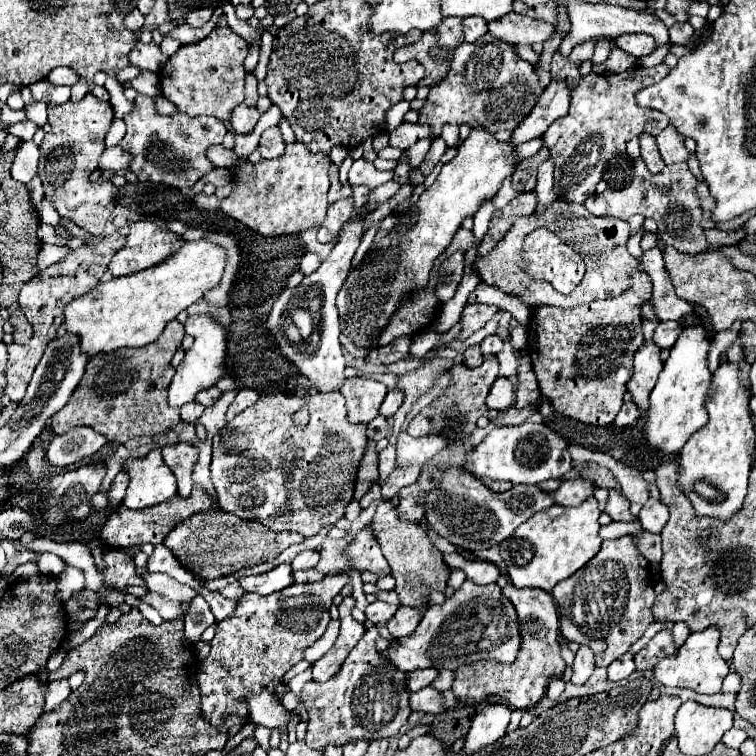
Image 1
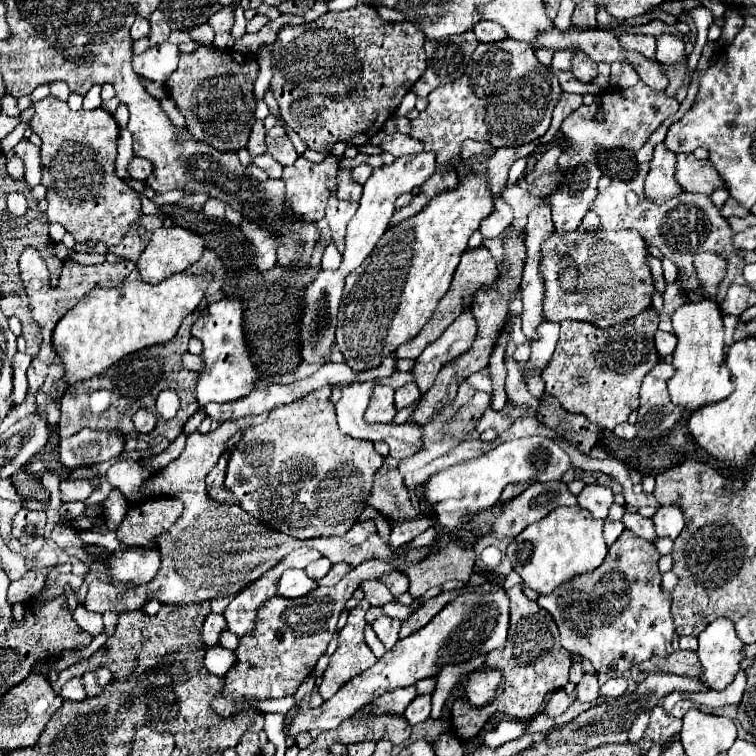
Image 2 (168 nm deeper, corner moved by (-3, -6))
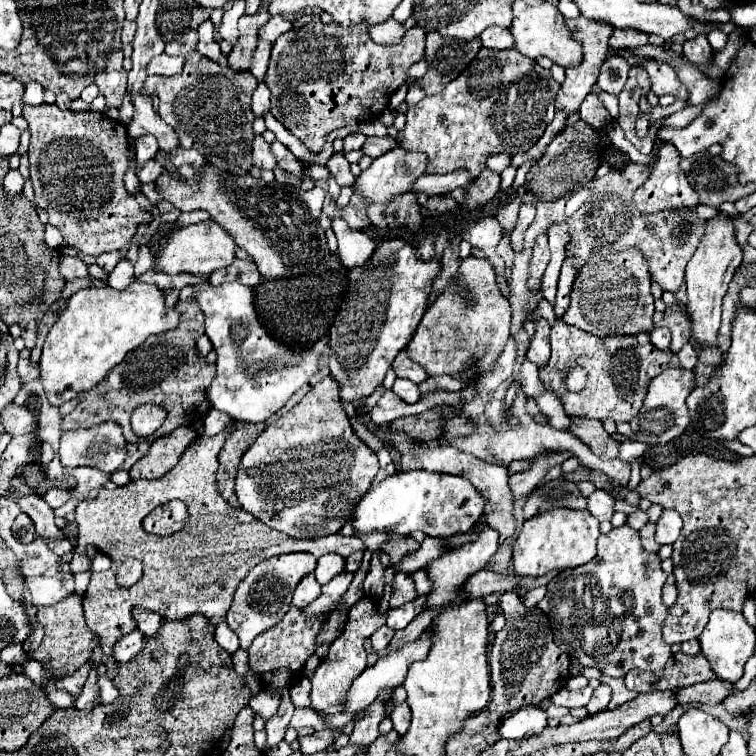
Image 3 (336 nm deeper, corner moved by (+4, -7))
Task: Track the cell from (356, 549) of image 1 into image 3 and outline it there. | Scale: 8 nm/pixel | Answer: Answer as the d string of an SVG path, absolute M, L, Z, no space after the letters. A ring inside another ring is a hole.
M397 574L395 582L393 582L393 594L391 594L389 606L399 608L399 606L403 606L407 602L413 602L415 598L419 598L419 594L415 592L411 576L409 574Z

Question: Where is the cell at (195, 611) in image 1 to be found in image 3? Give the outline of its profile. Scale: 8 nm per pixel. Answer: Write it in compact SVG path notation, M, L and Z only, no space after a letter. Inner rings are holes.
M221 622L217 628L215 628L215 640L229 652L229 654L235 654L239 650L239 638L237 634L227 626L227 622Z

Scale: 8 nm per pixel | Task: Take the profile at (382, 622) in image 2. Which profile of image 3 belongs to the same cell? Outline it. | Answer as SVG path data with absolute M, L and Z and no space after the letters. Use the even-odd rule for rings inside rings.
M381 626L381 628L371 636L371 646L373 646L373 650L379 652L379 650L387 648L387 644L389 644L391 638L393 638L393 634L395 634L395 630L391 630L389 626Z

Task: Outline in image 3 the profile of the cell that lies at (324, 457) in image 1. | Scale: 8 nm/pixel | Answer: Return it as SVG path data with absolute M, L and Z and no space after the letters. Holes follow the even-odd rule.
M327 376L243 454L235 492L241 506L263 524L293 538L319 538L339 532L377 470L377 454L355 436L339 402L339 386Z

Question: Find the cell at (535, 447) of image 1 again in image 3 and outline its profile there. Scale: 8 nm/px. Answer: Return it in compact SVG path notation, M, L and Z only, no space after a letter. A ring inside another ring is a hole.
M405 470L387 476L379 484L371 486L351 512L353 530L359 534L367 532L389 532L411 536L421 530L427 536L445 538L455 532L467 532L483 516L483 496L463 476L439 474L427 470Z

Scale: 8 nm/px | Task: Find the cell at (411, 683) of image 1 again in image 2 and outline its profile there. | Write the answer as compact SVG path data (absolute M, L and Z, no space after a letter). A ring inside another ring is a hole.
M404 687L404 689L392 689L392 693L384 693L380 699L374 701L372 709L376 709L378 713L390 713L390 715L402 715L406 711L406 707L410 705L410 701L414 701L416 697L416 687Z

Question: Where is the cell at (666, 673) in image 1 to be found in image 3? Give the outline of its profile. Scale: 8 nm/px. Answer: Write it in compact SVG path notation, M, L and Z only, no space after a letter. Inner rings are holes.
M713 610L709 616L709 624L699 636L701 642L701 654L711 662L711 668L721 680L737 682L743 676L745 662L753 656L755 650L755 628L747 624L741 612L729 612L729 610Z

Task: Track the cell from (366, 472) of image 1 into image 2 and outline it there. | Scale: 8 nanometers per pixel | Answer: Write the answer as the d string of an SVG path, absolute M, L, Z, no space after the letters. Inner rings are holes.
M378 469L368 505L384 513L392 525L398 521L414 519L420 513L416 505L412 505L410 493L404 487L404 479L400 477L398 469Z

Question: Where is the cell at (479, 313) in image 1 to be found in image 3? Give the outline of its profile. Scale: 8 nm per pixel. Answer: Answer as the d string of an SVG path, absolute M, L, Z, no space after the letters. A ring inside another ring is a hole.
M405 350L399 352L399 356L395 358L393 370L395 370L395 374L397 374L399 378L407 378L407 380L411 380L411 382L415 382L415 384L421 384L423 380L427 380L425 368L413 362L413 360L409 360Z

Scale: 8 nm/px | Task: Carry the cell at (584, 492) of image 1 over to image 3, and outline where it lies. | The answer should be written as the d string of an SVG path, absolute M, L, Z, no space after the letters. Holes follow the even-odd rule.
M597 490L593 492L589 498L589 512L599 520L599 522L605 522L605 520L611 520L613 516L613 504L615 504L615 498L603 490Z

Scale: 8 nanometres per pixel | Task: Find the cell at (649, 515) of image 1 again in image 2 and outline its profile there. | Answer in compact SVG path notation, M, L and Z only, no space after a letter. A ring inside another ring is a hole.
M658 507L652 521L656 525L656 535L658 537L676 539L680 535L680 531L684 529L684 515L676 507Z

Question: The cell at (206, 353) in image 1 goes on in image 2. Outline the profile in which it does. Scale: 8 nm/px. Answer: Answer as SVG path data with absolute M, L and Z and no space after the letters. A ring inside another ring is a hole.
M222 299L208 305L208 315L200 317L192 325L192 335L202 341L202 361L204 367L198 371L198 381L192 387L192 393L200 407L216 401L216 403L228 403L236 401L240 397L246 397L254 383L258 381L256 365L252 363L246 343L244 343L244 331L242 331L242 305L238 299Z

